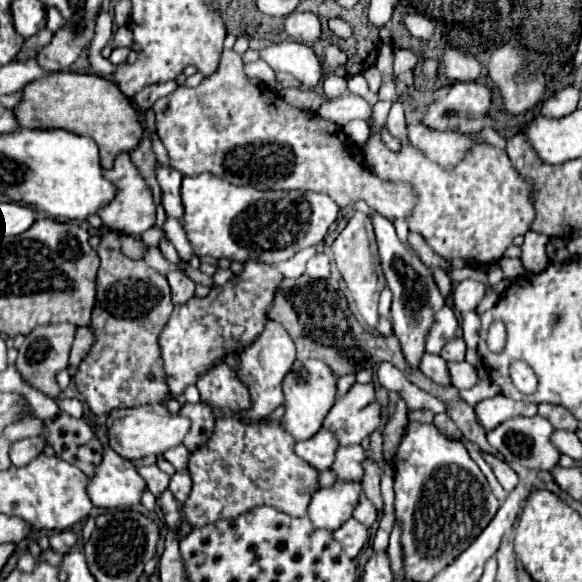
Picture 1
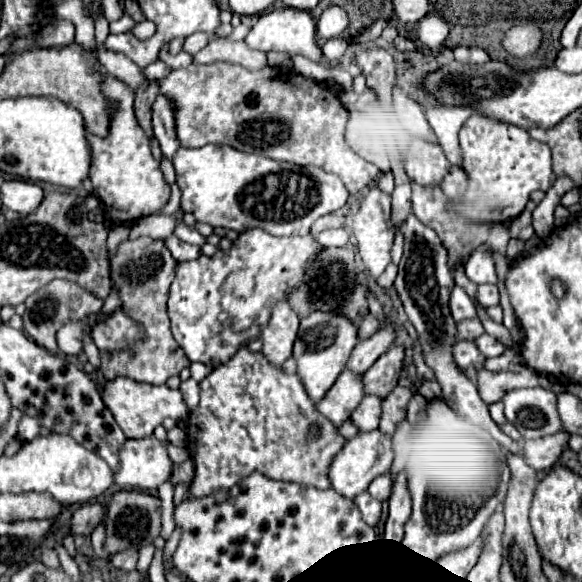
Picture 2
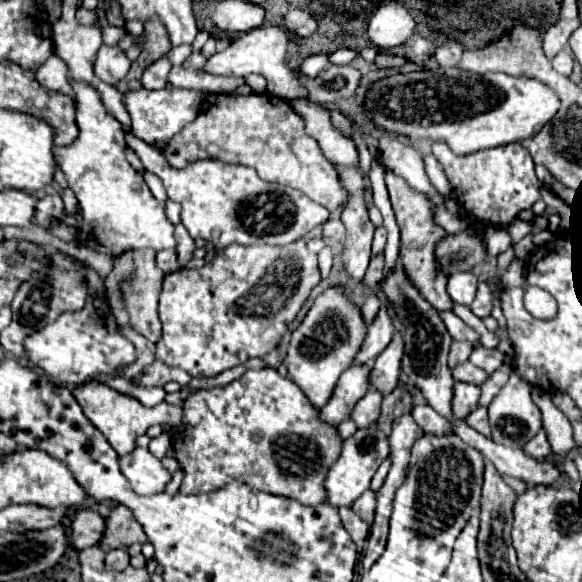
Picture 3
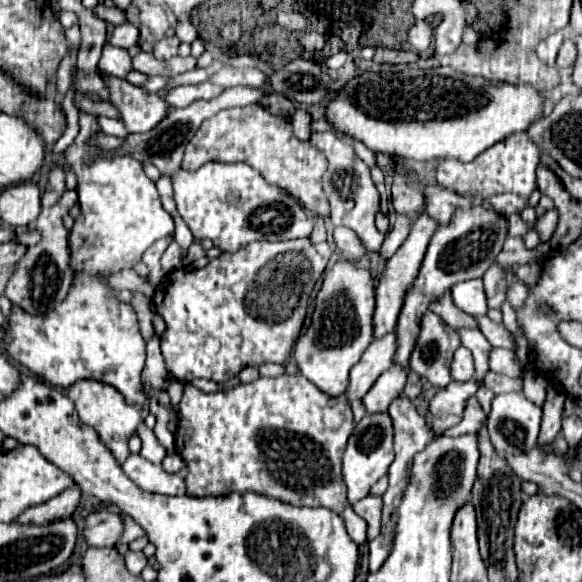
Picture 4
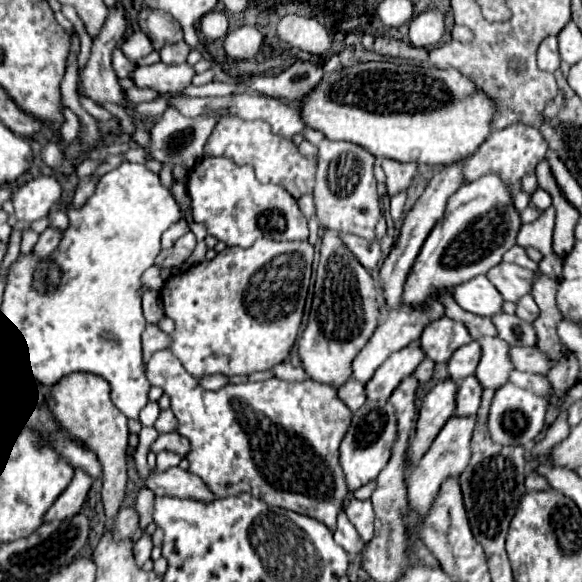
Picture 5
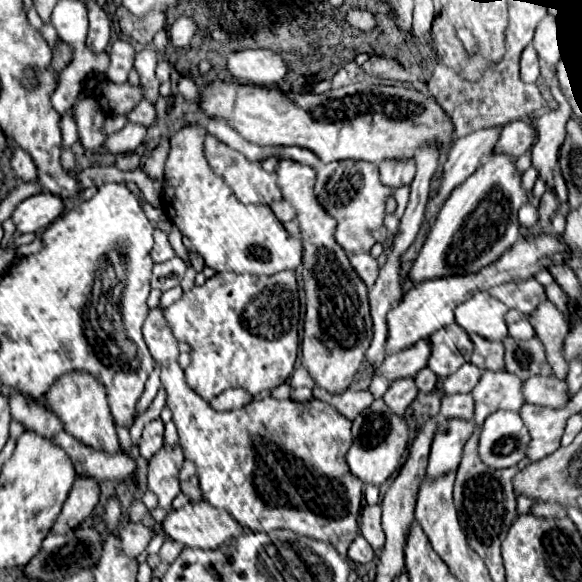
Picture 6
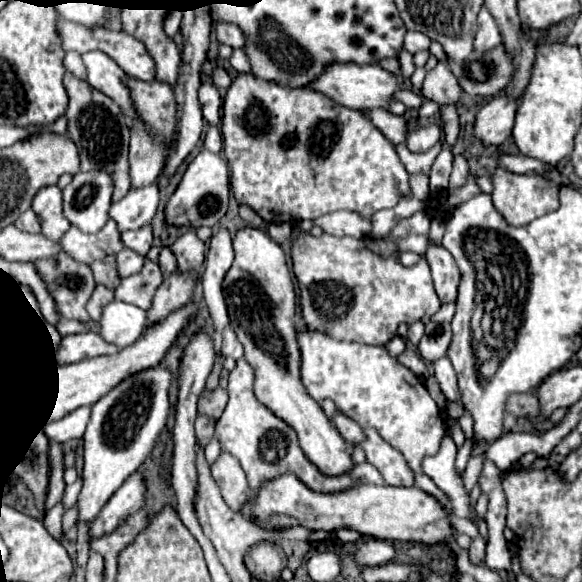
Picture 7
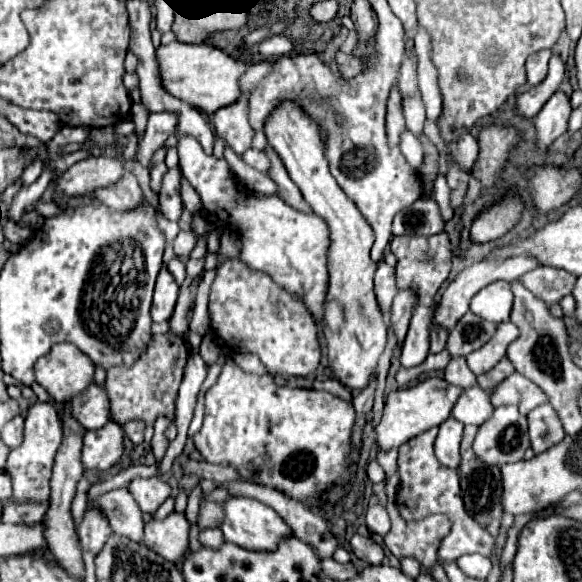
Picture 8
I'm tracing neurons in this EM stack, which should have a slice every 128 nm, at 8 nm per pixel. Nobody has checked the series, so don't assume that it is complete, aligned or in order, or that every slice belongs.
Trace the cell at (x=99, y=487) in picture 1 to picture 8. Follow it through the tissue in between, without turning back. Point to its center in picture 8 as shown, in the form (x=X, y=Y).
(x=247, y=524)

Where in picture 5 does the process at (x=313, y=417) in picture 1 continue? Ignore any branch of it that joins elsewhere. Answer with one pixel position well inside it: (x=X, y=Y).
(x=343, y=317)

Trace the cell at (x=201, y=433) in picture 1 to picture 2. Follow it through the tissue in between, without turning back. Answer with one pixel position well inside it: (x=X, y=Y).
(x=190, y=390)

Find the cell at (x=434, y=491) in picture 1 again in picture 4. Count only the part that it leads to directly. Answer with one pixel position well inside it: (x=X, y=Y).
(x=416, y=578)

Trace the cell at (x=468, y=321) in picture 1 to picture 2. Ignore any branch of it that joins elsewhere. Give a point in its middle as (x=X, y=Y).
(x=489, y=296)

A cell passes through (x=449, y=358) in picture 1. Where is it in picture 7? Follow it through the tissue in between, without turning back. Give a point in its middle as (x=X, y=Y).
(x=128, y=263)

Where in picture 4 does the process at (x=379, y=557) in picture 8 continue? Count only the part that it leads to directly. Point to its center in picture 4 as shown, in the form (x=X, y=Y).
(x=357, y=528)

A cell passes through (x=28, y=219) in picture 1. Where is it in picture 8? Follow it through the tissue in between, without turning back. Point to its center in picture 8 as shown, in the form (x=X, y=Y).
(x=93, y=173)

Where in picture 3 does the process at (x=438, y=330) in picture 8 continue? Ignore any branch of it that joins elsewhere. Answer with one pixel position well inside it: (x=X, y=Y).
(x=399, y=402)

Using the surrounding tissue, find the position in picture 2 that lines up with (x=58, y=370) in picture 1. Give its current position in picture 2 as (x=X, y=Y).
(x=65, y=343)

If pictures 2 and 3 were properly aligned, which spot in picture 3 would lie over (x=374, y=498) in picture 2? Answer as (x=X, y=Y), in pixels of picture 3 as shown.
(x=355, y=512)

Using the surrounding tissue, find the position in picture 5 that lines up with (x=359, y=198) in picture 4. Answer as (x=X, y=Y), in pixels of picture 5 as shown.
(x=354, y=197)

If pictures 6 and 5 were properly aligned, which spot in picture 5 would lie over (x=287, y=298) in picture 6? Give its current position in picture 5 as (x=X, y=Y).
(x=293, y=280)

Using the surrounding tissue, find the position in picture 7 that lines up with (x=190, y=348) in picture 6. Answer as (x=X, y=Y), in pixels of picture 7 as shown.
(x=412, y=260)

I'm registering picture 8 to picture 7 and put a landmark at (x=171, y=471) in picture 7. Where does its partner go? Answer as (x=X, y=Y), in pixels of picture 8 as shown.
(x=456, y=151)

